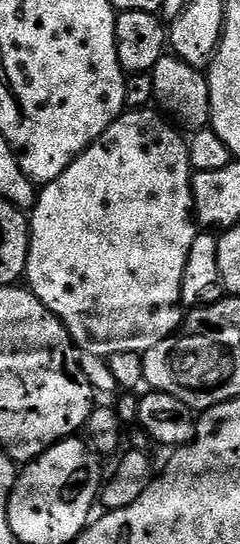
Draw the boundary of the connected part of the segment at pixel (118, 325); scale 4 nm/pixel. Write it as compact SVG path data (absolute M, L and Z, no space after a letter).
M144 108L127 110L120 114L118 120L84 154L79 155L68 170L61 172L57 180L46 183L38 191L29 214L31 243L27 257L26 285L32 294L39 297L41 304L45 304L47 310L52 310L61 319L72 343L78 349L80 346L87 354L96 354L100 360L106 360L117 352L146 354L148 350L161 344L161 340L175 333L183 325L185 317L185 310L181 305L181 280L185 276L185 260L189 260L189 248L193 248L197 233L197 223L193 217L195 201L191 191L193 171L185 138L178 134L180 131L162 113L154 114L153 111L155 110Z

